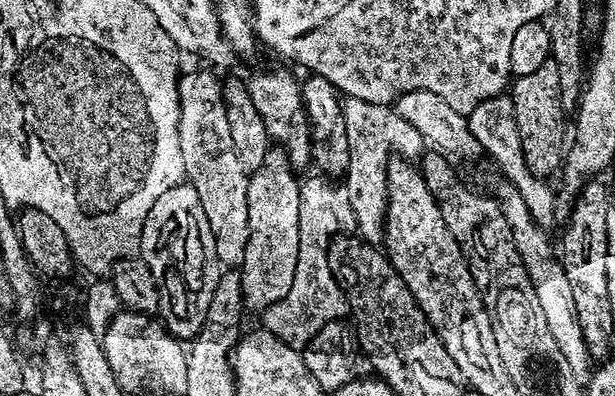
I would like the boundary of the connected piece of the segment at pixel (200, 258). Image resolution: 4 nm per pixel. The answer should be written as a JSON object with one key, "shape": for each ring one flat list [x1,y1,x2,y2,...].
{"shape":[[191,184,169,186,166,192,162,192,162,196,158,196,158,200,152,202,138,236,138,254,149,266,160,290,160,305,163,313,168,313,162,318,167,331,179,340,195,338,204,323,206,308,210,308,214,288,218,288,222,263,214,248,214,232,210,232,210,220,206,220,206,212,202,212,202,200,198,200,198,192,194,192]]}

